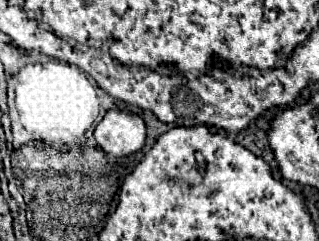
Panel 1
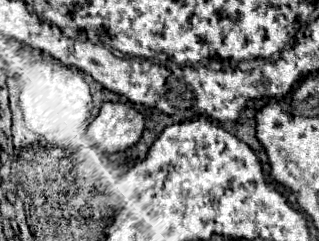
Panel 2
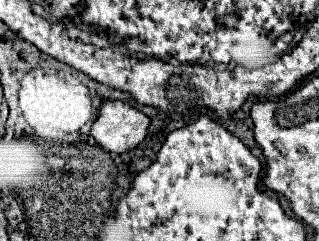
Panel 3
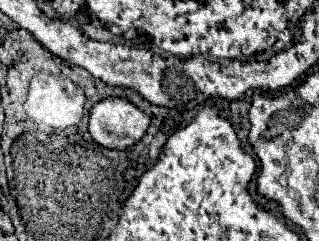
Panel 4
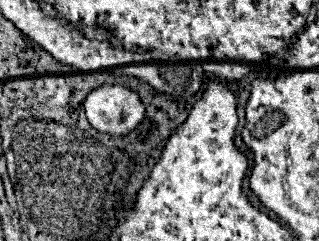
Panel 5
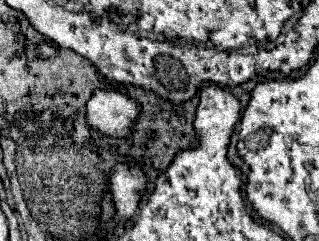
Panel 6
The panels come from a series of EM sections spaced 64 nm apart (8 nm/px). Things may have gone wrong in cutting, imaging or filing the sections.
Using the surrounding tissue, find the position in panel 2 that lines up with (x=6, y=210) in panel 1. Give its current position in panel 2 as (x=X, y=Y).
(x=9, y=214)

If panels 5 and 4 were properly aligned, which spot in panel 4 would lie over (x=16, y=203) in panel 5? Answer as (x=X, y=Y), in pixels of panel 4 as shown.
(x=17, y=213)

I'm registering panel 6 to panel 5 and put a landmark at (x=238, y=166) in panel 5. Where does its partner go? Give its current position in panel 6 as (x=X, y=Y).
(x=239, y=173)

